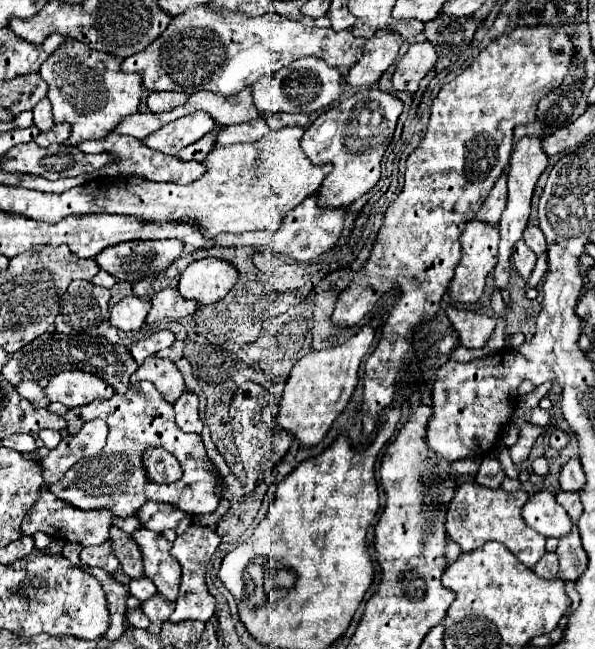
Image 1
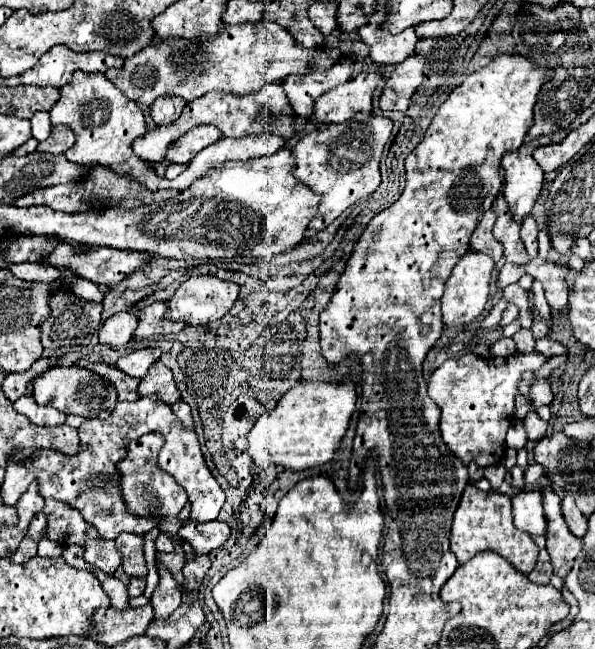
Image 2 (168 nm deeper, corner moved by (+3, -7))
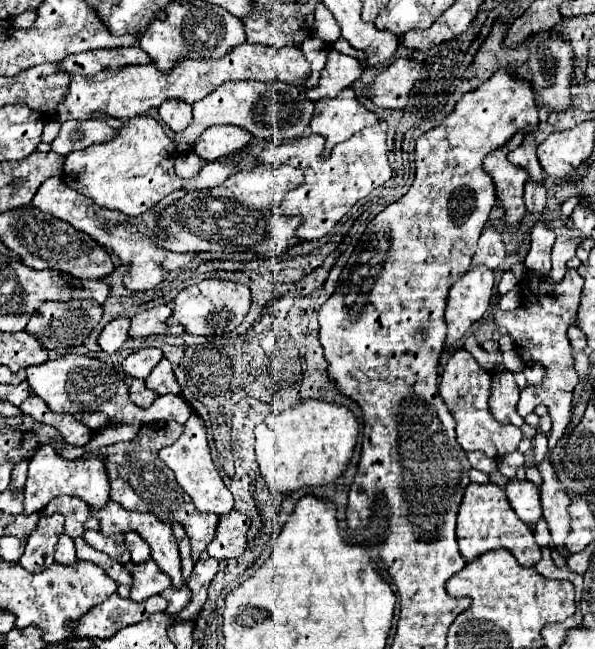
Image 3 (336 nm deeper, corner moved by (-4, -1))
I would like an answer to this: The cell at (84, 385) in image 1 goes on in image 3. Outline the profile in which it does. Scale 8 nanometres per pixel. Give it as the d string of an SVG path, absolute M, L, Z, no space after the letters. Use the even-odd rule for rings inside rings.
M67 354L57 360L47 360L45 364L27 368L25 380L29 382L31 390L53 410L53 412L103 412L113 422L125 424L149 424L161 420L175 420L185 424L189 414L193 412L191 406L181 396L157 396L153 402L153 410L139 408L129 400L129 386L125 384L125 376L115 372L111 364L105 364L97 358Z

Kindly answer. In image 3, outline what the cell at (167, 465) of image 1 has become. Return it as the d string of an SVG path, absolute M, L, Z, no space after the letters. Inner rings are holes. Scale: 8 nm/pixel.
M177 422L143 424L137 434L139 438L101 448L97 454L103 454L107 460L107 474L111 480L111 500L121 504L127 510L151 512L163 522L181 522L191 540L191 560L197 562L199 554L211 542L217 516L197 512L191 504L191 498L183 492L183 488L179 488L173 472L159 460L159 450L165 444L173 444L181 436L181 432L183 432L183 426Z

